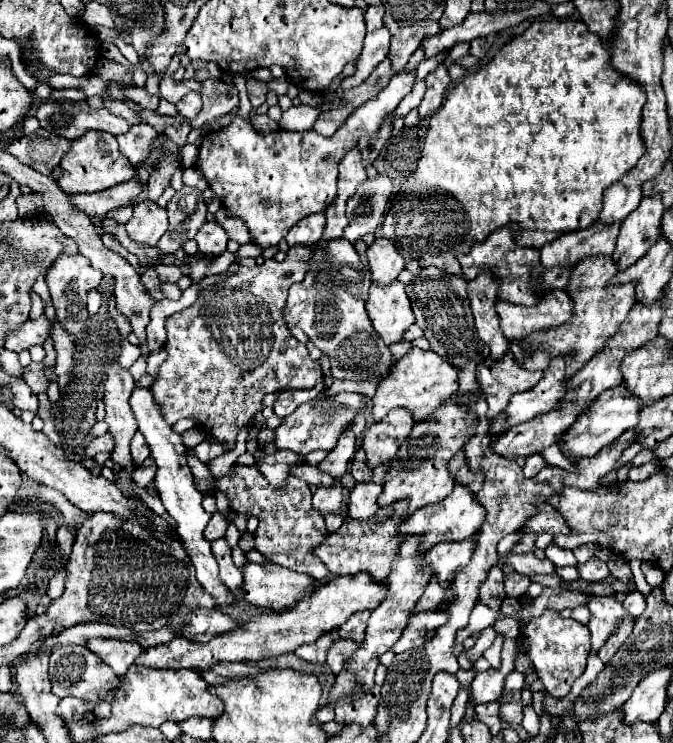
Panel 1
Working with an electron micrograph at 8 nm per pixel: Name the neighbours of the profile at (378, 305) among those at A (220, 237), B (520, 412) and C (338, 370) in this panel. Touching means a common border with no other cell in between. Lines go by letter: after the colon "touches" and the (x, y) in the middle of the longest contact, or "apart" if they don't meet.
A: apart
B: apart
C: touches (370, 320)

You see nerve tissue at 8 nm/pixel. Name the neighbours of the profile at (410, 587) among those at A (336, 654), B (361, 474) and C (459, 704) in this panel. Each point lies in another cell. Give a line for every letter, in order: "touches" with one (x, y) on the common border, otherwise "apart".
A: touches (347, 658)
B: apart
C: apart

